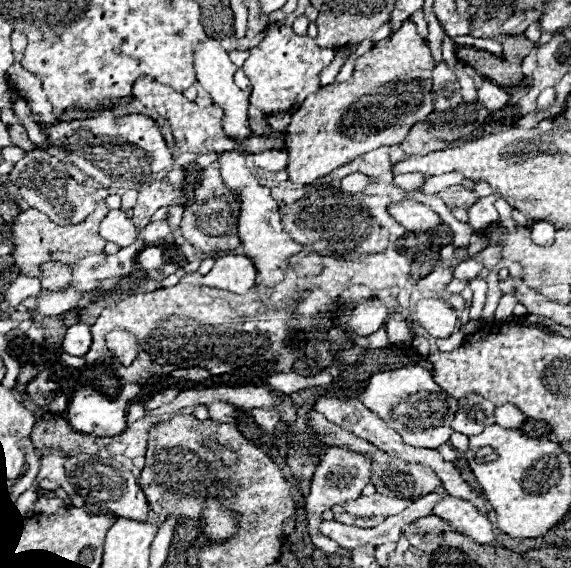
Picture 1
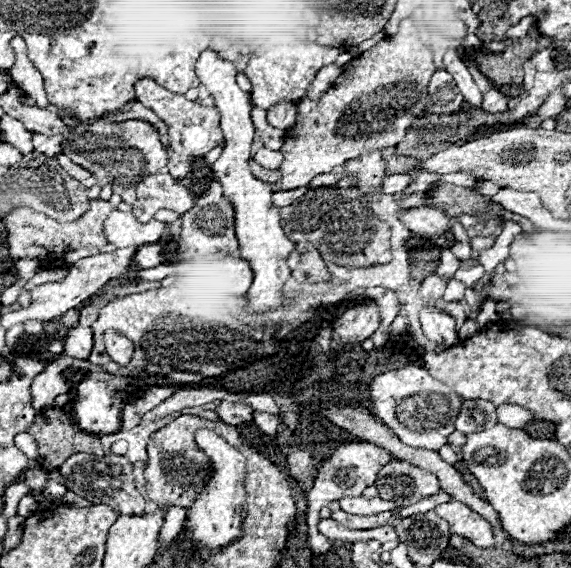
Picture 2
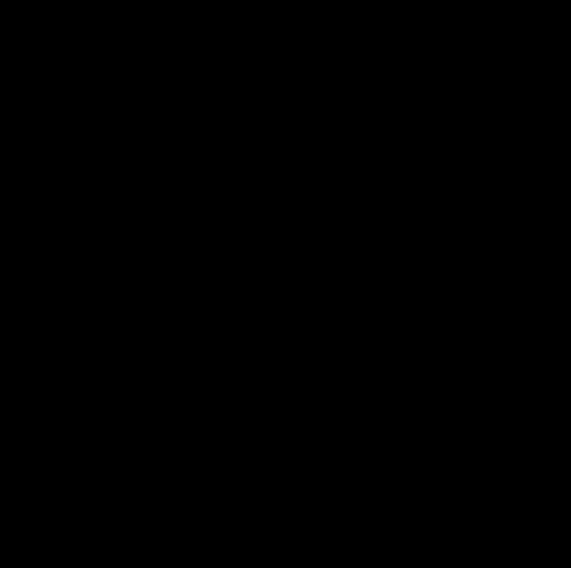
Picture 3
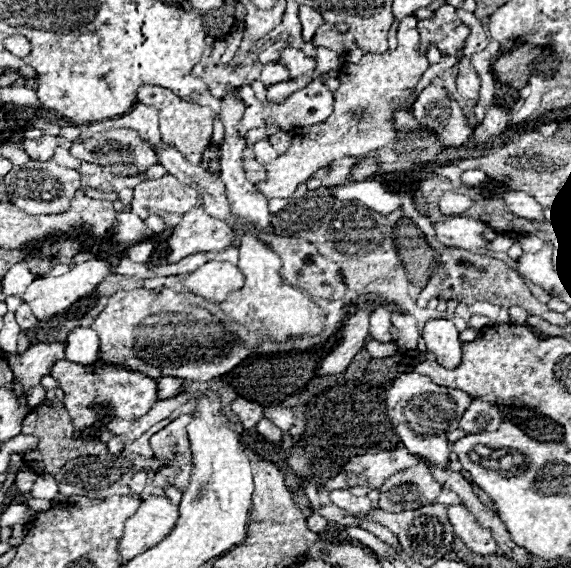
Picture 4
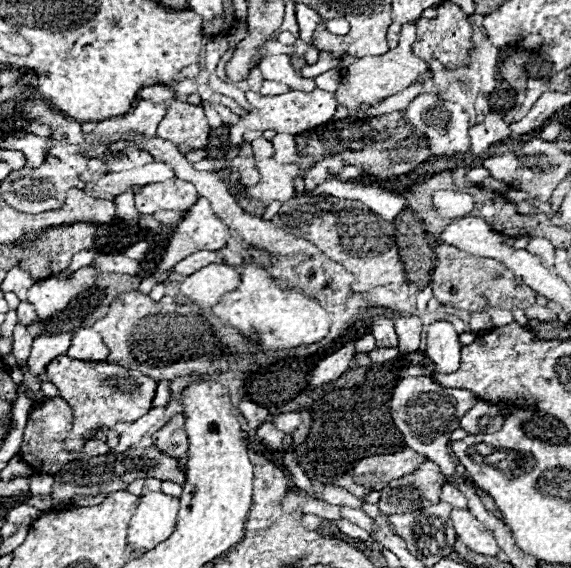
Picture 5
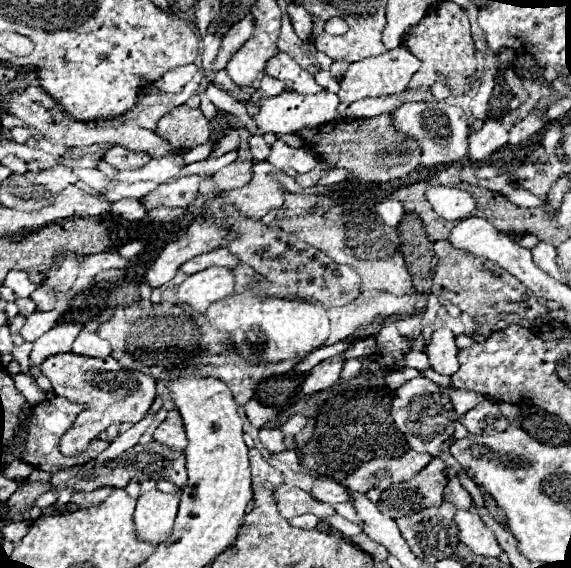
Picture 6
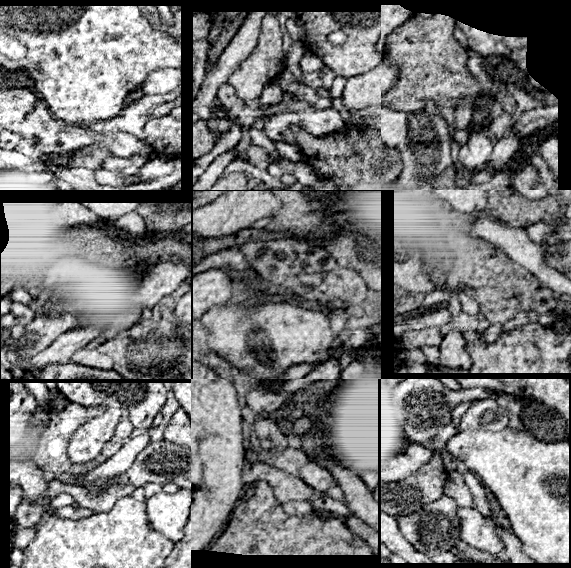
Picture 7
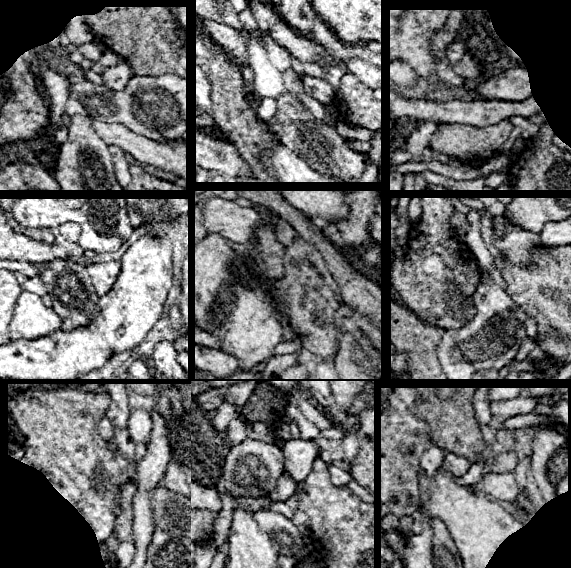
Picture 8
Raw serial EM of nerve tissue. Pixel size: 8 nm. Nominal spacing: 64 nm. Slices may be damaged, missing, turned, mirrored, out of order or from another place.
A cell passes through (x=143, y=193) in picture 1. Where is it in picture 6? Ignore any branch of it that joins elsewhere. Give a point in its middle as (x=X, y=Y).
(x=183, y=192)

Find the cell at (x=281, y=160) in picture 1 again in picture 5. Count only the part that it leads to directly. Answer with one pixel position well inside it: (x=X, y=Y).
(x=263, y=149)

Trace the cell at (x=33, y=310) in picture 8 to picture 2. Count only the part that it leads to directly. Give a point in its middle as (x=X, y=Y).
(x=133, y=541)

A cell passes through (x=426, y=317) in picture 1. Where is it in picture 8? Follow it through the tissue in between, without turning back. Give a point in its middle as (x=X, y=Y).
(x=299, y=454)

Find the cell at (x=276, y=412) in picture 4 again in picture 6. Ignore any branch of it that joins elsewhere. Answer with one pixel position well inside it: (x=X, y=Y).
(x=296, y=424)

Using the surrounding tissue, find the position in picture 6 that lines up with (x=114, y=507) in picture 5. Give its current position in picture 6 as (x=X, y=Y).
(x=114, y=507)

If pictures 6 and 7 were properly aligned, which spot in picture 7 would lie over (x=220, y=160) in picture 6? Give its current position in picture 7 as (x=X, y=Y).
(x=222, y=172)

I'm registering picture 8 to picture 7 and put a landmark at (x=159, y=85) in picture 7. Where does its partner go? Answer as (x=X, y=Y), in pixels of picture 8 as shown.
(x=398, y=81)

